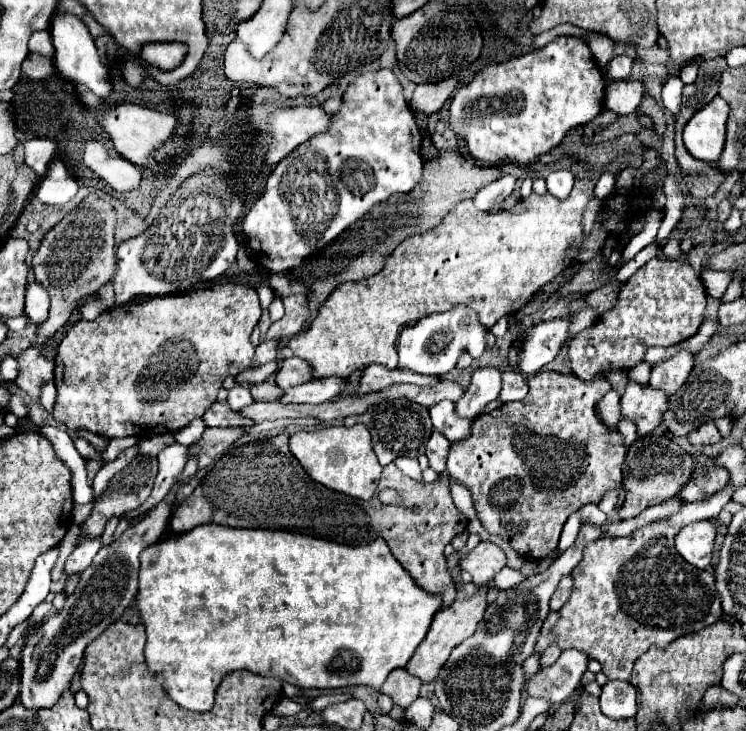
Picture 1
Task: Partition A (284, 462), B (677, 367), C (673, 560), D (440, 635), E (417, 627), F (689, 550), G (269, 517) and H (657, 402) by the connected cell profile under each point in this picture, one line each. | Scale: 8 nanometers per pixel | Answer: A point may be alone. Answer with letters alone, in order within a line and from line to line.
A G
B
C
D
E
F
H

